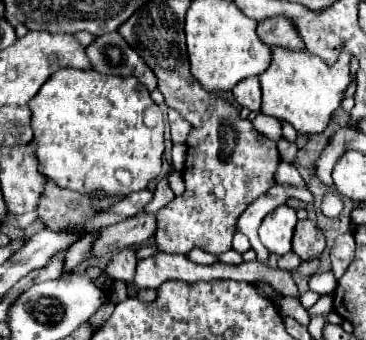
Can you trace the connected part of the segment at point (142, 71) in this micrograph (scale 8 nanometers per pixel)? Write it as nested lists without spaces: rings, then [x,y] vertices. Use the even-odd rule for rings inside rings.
[[[117,32],[97,36],[85,48],[91,68],[101,74],[117,74],[117,76],[137,76],[149,92],[157,88],[157,76],[153,70],[141,60],[141,56],[121,38]]]

